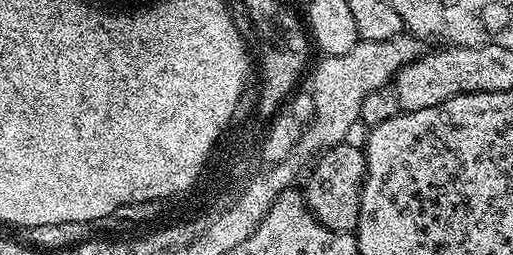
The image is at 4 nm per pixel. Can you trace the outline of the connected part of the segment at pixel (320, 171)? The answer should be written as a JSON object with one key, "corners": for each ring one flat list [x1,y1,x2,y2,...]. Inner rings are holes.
{"corners":[[345,143,325,149,323,153,315,158,314,164,316,166,313,167,312,174,308,177,308,182,302,185,304,201,307,203,308,209,316,215,317,221,321,221,325,227,335,233,352,233,358,223,362,187,364,186,364,176,366,175,368,164,364,159,363,148,359,144,352,144]]}

